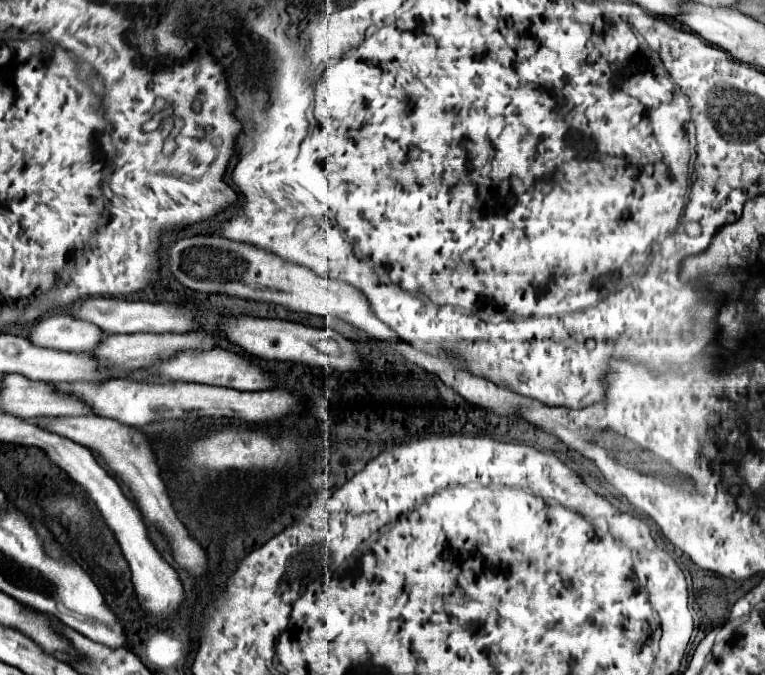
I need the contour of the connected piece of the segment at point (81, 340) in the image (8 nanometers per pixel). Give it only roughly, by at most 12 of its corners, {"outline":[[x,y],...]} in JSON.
{"outline":[[70,315],[34,323],[28,339],[60,351],[92,351],[104,333]]}

